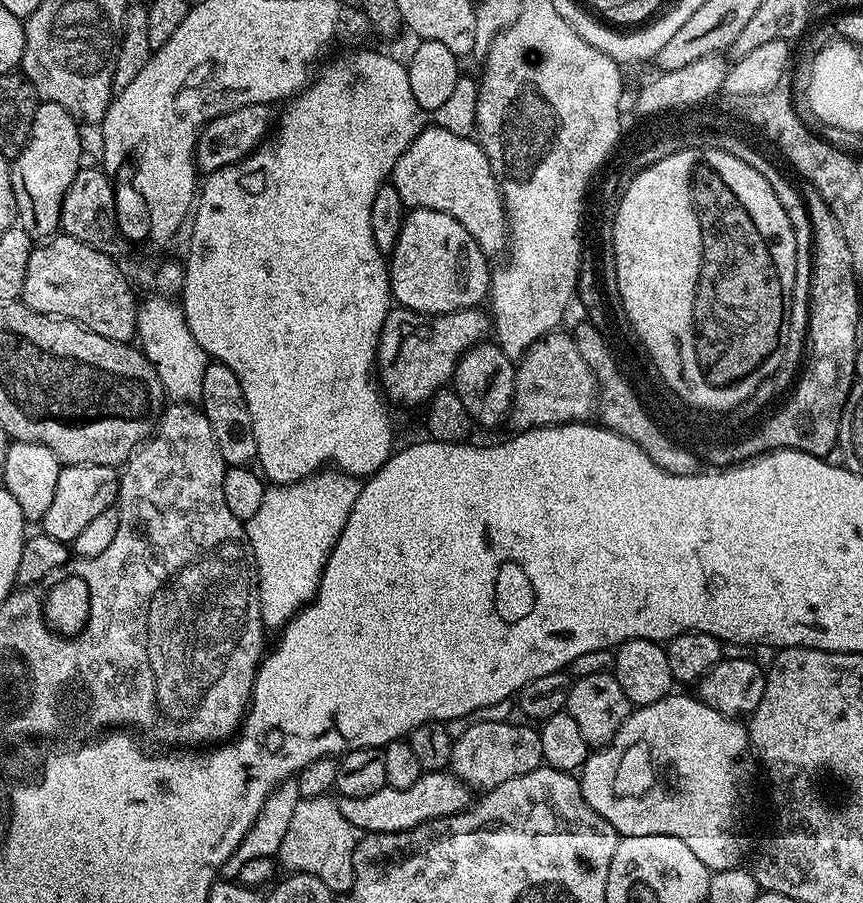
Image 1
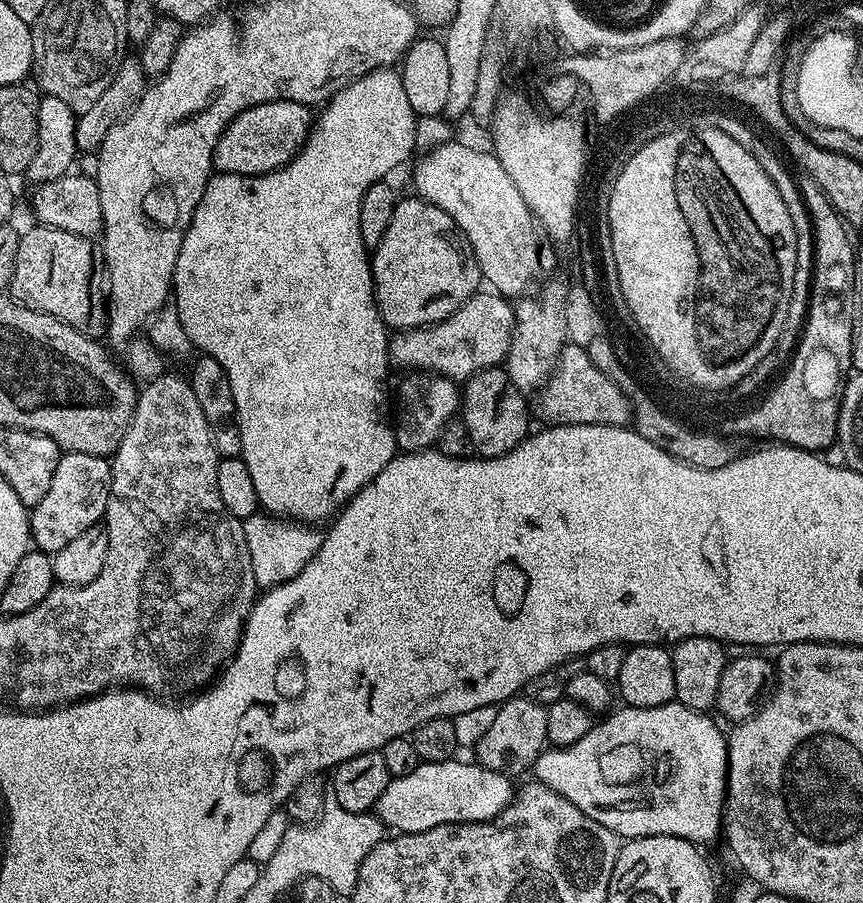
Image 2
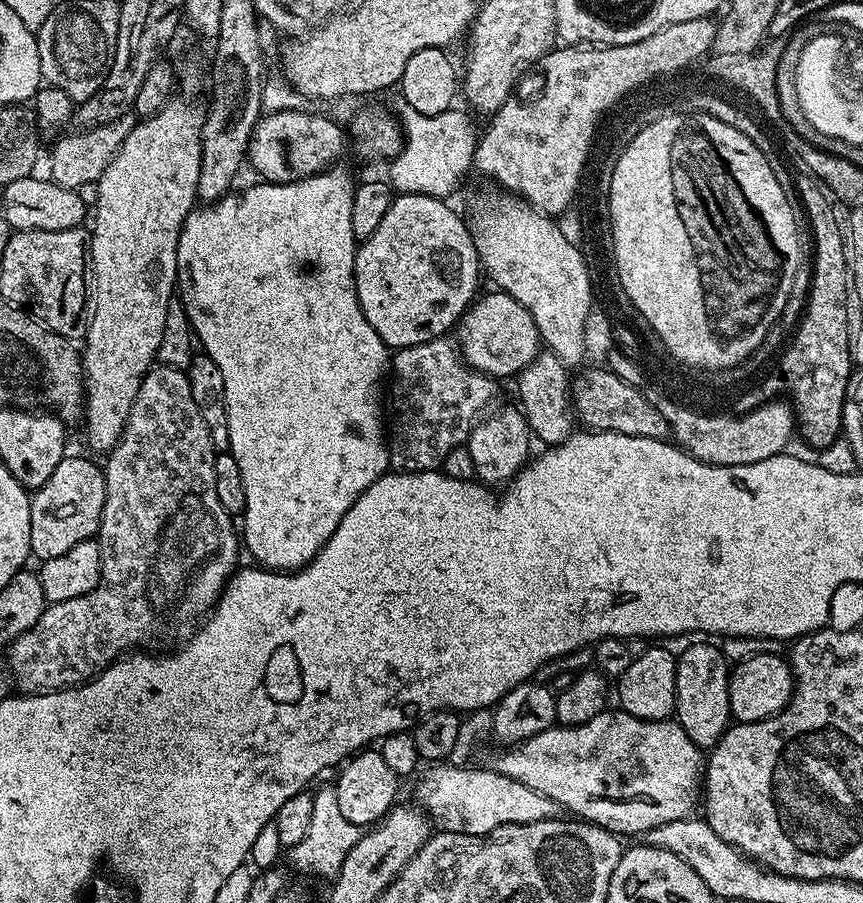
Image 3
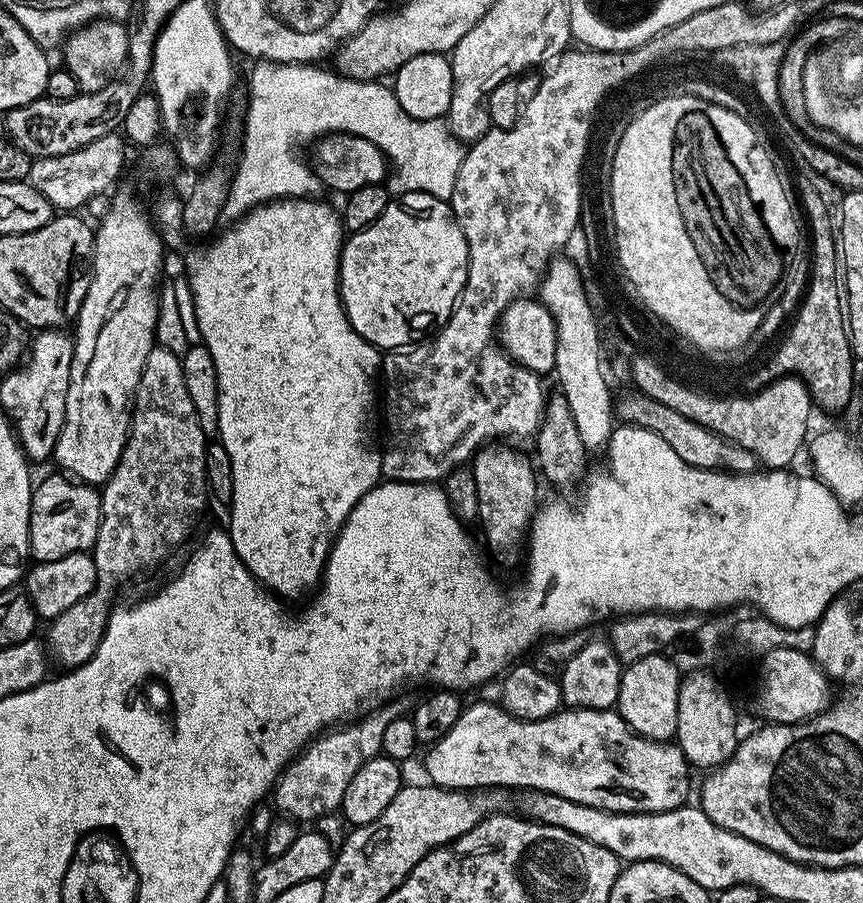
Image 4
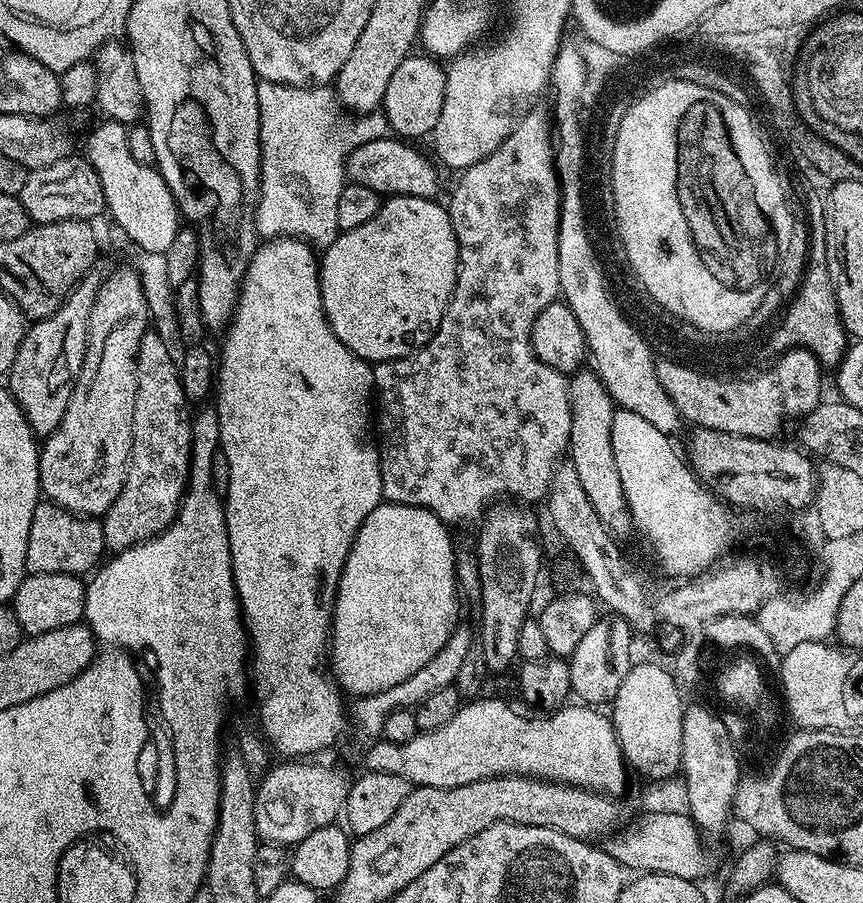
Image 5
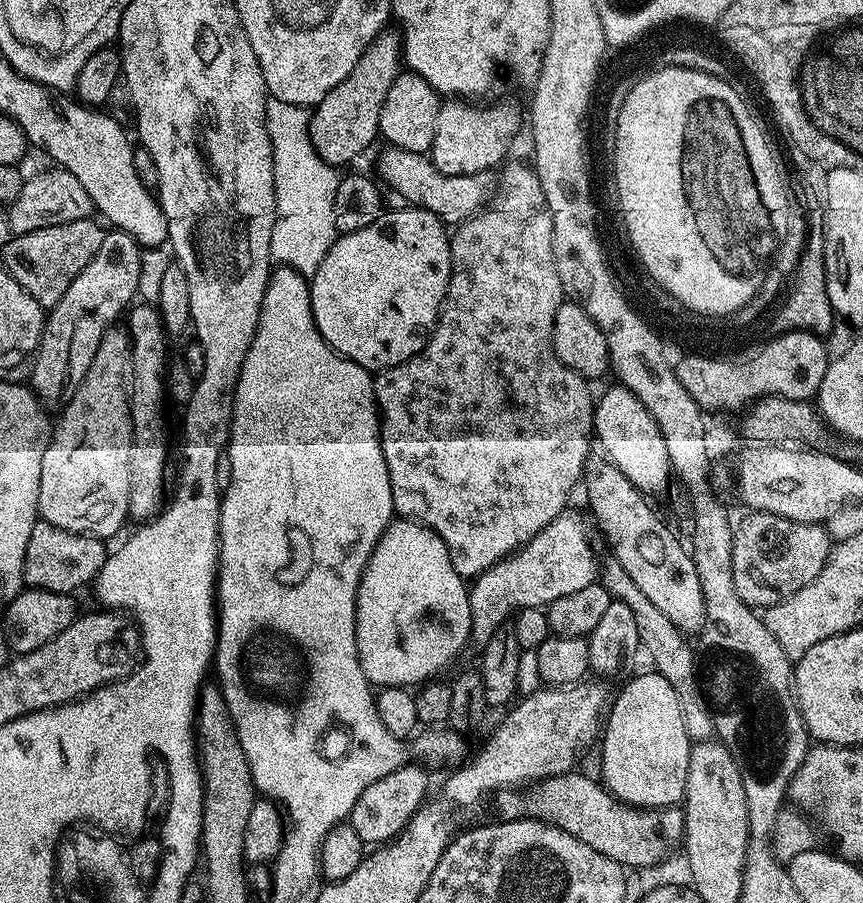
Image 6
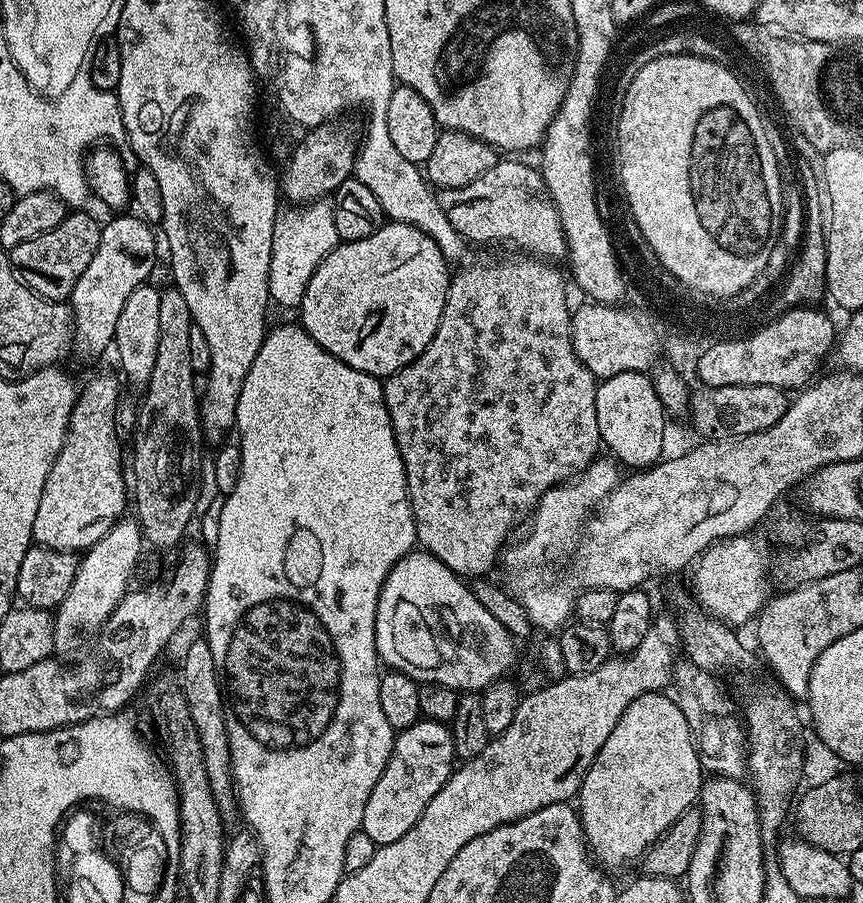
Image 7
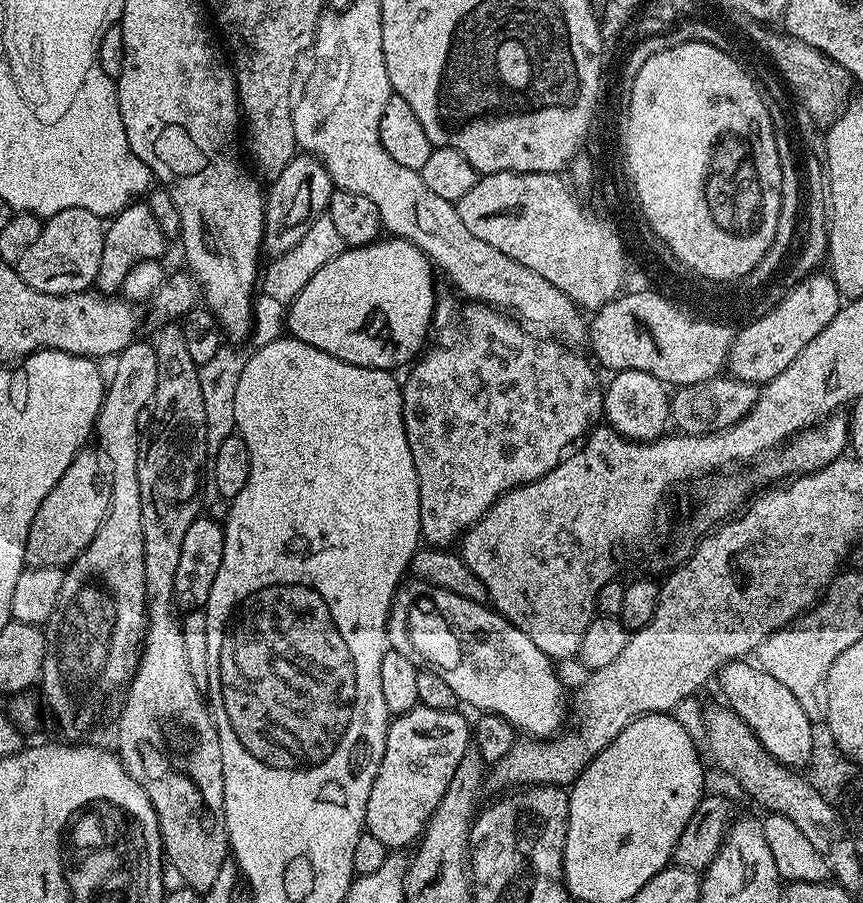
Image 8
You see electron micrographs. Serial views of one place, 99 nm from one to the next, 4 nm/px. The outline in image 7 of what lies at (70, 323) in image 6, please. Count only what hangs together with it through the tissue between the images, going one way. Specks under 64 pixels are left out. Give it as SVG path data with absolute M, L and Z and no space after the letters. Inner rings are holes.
M116 214L109 224L105 223L100 229L100 241L98 242L98 250L94 250L94 258L90 258L90 266L86 266L86 271L83 272L82 278L78 278L78 282L74 286L70 297L70 307L72 310L72 319L74 321L74 348L75 351L80 351L84 356L100 356L104 351L113 347L116 339L116 327L118 326L118 314L122 314L122 306L126 306L126 298L130 298L130 294L134 294L134 290L138 290L140 284L149 283L153 279L152 271L156 268L156 236L153 225L150 225L139 215L131 214L132 216L124 216L128 214Z

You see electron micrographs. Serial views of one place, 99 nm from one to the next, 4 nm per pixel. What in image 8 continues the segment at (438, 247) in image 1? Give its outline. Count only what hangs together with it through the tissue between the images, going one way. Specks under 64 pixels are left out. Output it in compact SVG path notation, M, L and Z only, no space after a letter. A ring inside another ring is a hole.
M377 239L376 243L361 248L345 247L333 260L326 262L326 266L322 266L322 270L306 282L306 290L302 290L302 294L287 305L287 331L297 340L330 354L335 360L354 366L397 370L411 365L421 355L428 327L434 321L438 299L436 288L432 285L434 265L421 248L408 240L384 239Z

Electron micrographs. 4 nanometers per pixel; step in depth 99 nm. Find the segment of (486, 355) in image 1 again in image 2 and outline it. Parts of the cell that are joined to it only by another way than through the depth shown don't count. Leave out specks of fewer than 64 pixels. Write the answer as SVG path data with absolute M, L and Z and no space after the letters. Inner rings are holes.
M497 366L494 368L487 368L486 370L482 370L478 374L474 374L469 380L463 381L462 384L462 422L466 426L466 430L470 434L470 438L474 442L474 446L476 447L475 455L477 457L483 458L485 456L504 456L510 450L514 450L515 448L523 442L523 440L528 439L530 435L530 429L528 429L528 408L530 412L530 404L526 401L525 393L519 392L513 384L511 384L508 380L507 371L503 367Z

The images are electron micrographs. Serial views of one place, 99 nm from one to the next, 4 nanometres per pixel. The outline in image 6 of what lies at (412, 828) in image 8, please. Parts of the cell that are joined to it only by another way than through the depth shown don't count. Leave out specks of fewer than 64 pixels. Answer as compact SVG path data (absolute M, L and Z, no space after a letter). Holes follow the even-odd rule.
M409 762L403 768L386 774L386 778L378 778L378 782L366 786L358 802L354 802L354 810L348 815L347 823L352 825L354 834L358 834L366 846L383 846L395 840L421 804L425 803L429 795L428 776L423 767L415 768L414 764Z

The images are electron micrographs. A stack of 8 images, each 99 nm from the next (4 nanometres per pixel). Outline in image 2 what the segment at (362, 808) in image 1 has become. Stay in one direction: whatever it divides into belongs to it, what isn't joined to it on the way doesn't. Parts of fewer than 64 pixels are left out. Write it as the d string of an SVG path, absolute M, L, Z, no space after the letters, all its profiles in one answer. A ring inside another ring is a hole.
M461 758L442 762L421 762L410 774L391 777L382 790L374 809L384 823L385 829L393 833L425 832L439 824L481 824L492 820L509 804L514 787L507 775L484 768L478 762L467 764Z

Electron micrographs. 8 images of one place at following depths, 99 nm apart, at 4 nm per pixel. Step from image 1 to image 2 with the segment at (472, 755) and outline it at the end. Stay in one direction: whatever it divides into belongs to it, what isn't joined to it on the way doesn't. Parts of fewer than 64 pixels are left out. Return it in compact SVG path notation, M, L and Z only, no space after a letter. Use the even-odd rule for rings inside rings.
M517 694L499 705L495 712L492 725L481 734L480 741L476 744L475 759L484 768L495 772L513 774L512 772L524 772L527 768L529 771L548 744L547 707L527 695Z

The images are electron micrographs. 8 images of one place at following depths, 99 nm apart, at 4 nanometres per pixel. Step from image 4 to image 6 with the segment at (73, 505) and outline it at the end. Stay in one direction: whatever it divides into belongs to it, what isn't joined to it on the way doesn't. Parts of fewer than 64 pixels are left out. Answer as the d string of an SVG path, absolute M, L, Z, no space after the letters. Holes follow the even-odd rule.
M37 519L34 530L30 530L30 542L26 542L25 585L65 594L75 593L75 588L80 588L83 584L91 585L108 561L109 549L104 548L104 544L101 537L74 534L70 530L62 530L58 526L50 526L50 522Z

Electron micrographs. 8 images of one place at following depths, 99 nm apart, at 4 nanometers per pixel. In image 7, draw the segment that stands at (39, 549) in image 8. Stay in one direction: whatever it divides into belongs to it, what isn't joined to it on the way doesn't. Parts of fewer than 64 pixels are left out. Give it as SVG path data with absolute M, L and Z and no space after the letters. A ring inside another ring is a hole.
M104 372L94 377L85 388L83 385L76 399L62 450L50 468L38 514L34 514L32 538L39 547L83 553L125 515L124 503L129 503L130 496L124 493L126 464L120 461L118 409L122 380L116 376Z

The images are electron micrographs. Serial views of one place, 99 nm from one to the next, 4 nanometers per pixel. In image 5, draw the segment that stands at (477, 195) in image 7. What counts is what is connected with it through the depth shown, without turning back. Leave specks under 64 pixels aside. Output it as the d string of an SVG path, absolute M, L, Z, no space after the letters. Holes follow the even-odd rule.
M385 138L358 146L346 158L347 179L354 184L370 186L370 190L385 197L417 196L427 200L439 197L440 176L436 173L437 165L432 165L422 153L408 144L411 143L400 138Z

